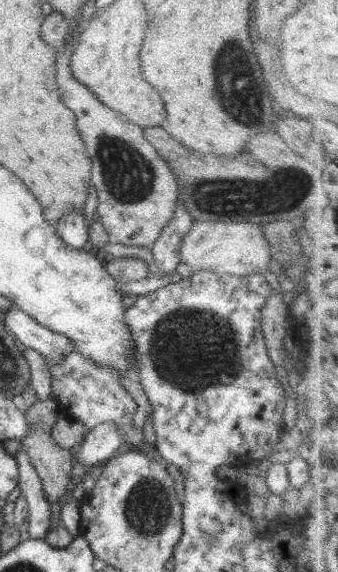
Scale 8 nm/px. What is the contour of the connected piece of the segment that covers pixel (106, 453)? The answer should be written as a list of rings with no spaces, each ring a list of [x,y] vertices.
[[[105,422],[95,425],[87,431],[83,441],[76,449],[75,459],[81,465],[98,465],[113,458],[115,451],[125,442],[119,429],[113,423]]]

